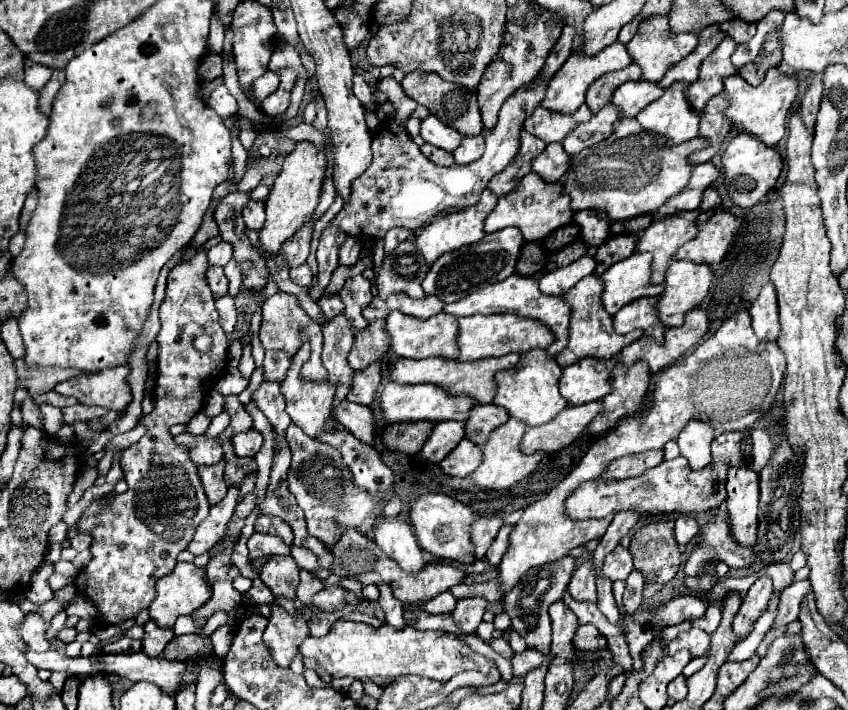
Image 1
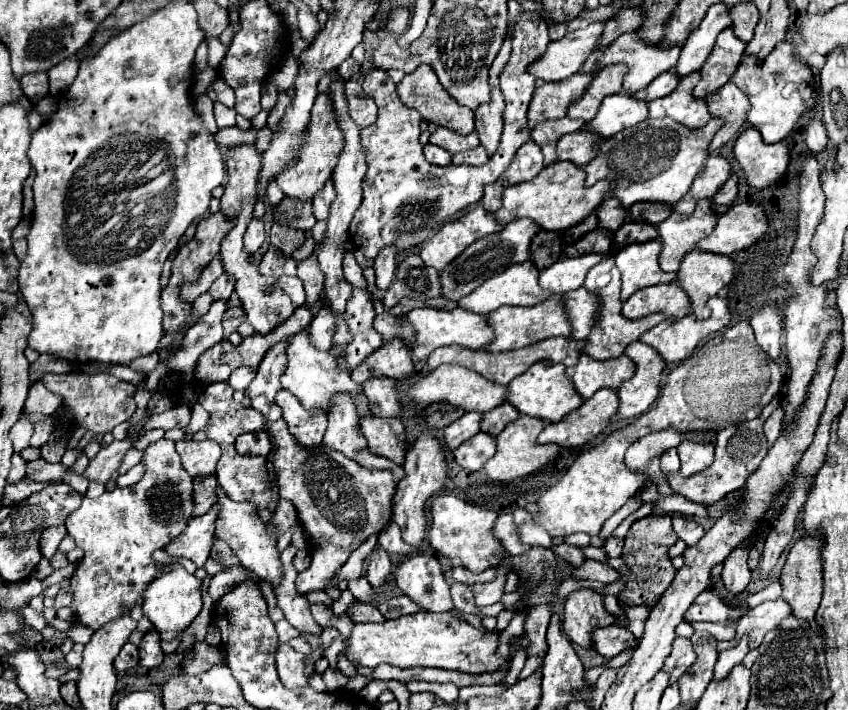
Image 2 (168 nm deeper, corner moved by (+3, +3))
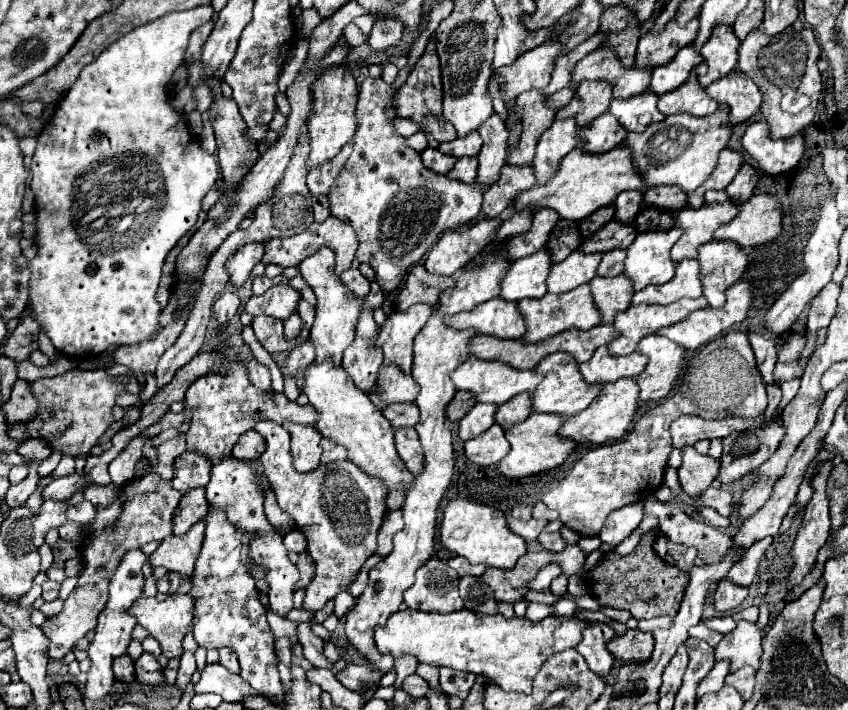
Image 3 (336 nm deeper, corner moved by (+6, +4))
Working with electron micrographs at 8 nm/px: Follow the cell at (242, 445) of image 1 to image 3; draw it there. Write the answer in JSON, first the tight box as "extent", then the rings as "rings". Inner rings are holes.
{"extent":[232,430,266,460],"rings":[[[250,430],[240,436],[238,444],[232,450],[232,456],[238,460],[256,460],[262,456],[264,448],[266,448],[264,438],[256,430]]]}

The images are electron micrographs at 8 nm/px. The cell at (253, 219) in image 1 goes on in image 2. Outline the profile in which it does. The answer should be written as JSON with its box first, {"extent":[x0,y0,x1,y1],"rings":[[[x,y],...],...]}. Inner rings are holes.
{"extent":[245,217,265,255],"rings":[[[255,217],[245,231],[245,249],[249,249],[249,253],[255,255],[263,245],[263,241],[265,241],[265,223],[263,217]]]}

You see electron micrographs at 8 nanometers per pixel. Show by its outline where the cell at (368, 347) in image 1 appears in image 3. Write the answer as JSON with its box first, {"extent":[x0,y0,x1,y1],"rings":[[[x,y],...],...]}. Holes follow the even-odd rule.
{"extent":[370,366,420,410],"rings":[[[384,366],[374,392],[370,392],[370,400],[378,410],[384,410],[396,402],[414,402],[420,388],[412,376],[406,376],[398,366]]]}

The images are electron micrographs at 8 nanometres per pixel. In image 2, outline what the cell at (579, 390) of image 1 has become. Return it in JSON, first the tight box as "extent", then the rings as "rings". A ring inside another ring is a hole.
{"extent":[567,355,635,399],"rings":[[[581,355],[577,365],[567,367],[567,377],[571,379],[575,391],[583,399],[593,397],[593,393],[597,393],[603,387],[617,389],[633,373],[635,373],[635,365],[625,355],[607,361],[597,361],[591,359],[589,355]]]}

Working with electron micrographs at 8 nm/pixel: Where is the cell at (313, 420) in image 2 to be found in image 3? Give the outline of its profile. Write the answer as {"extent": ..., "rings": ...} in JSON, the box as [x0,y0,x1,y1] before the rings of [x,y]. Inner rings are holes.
{"extent":[284,422,322,474],"rings":[[[286,422],[284,428],[290,432],[292,436],[292,458],[294,458],[294,468],[296,472],[304,474],[304,472],[312,472],[318,468],[320,462],[320,440],[322,436],[306,426],[300,424],[290,424]]]}

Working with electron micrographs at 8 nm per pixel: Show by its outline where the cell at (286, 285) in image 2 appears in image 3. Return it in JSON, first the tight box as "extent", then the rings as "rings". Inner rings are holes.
{"extent":[246,284,300,320],"rings":[[[288,284],[274,286],[262,296],[252,296],[246,304],[246,312],[250,312],[252,316],[266,314],[270,318],[286,320],[290,316],[290,312],[296,310],[298,302],[300,302],[300,296],[294,288],[290,288]]]}

